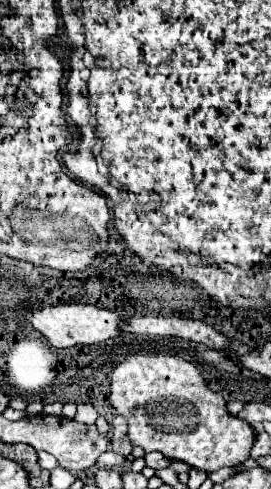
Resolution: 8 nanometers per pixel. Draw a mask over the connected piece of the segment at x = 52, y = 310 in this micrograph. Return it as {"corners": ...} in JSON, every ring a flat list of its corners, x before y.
{"corners":[[45,305,45,307,35,307,25,315,27,323,35,327,53,347,57,349,67,349,73,345,95,345,107,339,113,339,119,335,117,323,119,323,119,313,107,311,95,305]]}

